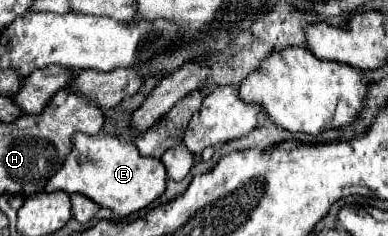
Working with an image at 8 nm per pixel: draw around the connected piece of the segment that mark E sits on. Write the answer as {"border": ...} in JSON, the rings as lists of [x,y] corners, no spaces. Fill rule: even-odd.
{"border":[[[76,133],[72,137],[72,149],[66,157],[66,161],[62,163],[62,167],[58,169],[58,173],[46,183],[46,191],[66,191],[66,193],[82,193],[86,197],[90,197],[92,201],[96,201],[100,207],[108,207],[114,209],[118,217],[126,217],[134,211],[140,211],[144,207],[148,207],[154,199],[158,199],[164,189],[166,189],[166,167],[160,159],[156,157],[144,157],[140,155],[140,151],[136,149],[136,145],[130,139],[122,139],[116,135],[86,135],[86,133]]]}

